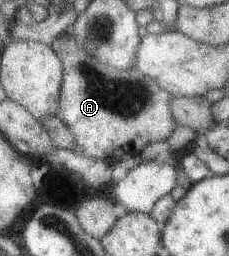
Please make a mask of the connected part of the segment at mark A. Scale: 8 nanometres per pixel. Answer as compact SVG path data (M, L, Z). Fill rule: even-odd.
M70 30L58 37L52 43L52 47L58 52L65 65L61 104L56 116L72 130L77 141L76 151L97 160L109 161L114 166L122 156L142 155L147 145L165 142L172 137L174 129L179 125L171 108L175 95L163 88L153 77L148 77L140 70L119 70L102 63L96 55L90 55L84 46L71 37Z

